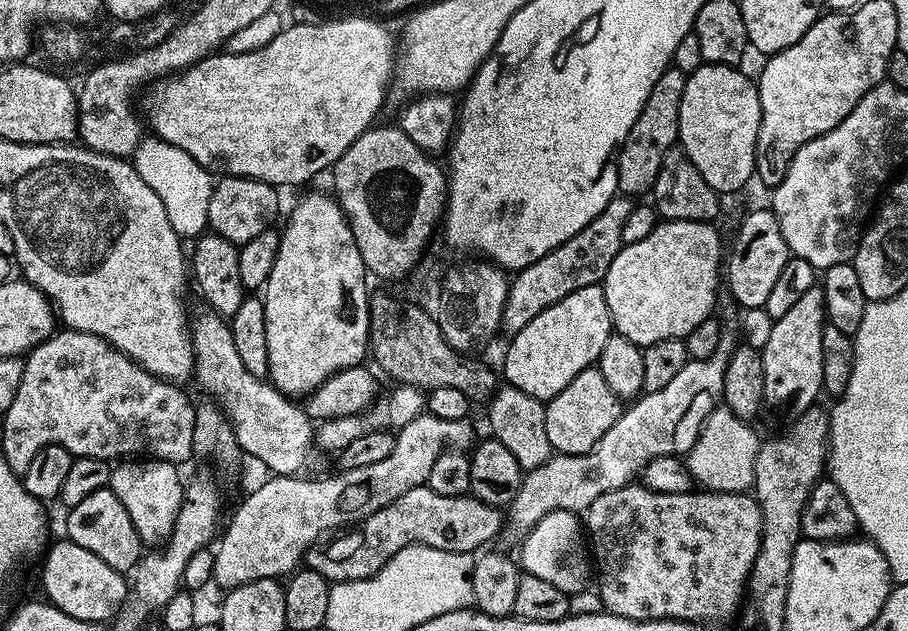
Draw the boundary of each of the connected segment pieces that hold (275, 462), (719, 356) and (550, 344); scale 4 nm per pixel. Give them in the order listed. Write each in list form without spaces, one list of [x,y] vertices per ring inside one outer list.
[[[204,310],[197,320],[193,319],[190,324],[192,334],[192,353],[196,359],[194,369],[195,383],[200,383],[200,388],[211,399],[219,404],[220,409],[228,415],[228,421],[236,431],[236,440],[240,444],[241,453],[245,457],[253,456],[261,460],[273,476],[299,476],[305,470],[304,467],[318,456],[318,448],[314,443],[316,428],[313,420],[295,399],[289,398],[283,392],[279,392],[267,379],[254,378],[242,366],[242,358],[238,358],[238,350],[234,346],[234,338],[229,321],[225,317],[217,316],[211,310]]]
[[[725,330],[718,342],[718,350],[714,350],[714,354],[710,354],[710,358],[689,359],[688,364],[682,366],[682,371],[665,388],[644,392],[639,398],[633,399],[621,411],[618,422],[614,422],[614,426],[610,426],[610,430],[606,430],[606,434],[602,434],[600,441],[586,454],[577,456],[553,454],[545,464],[527,472],[518,494],[512,499],[512,503],[507,505],[507,527],[509,524],[514,531],[520,532],[519,534],[527,534],[544,515],[550,514],[551,511],[587,513],[594,498],[598,498],[610,490],[625,488],[626,485],[633,483],[654,458],[659,456],[683,457],[700,437],[700,431],[708,415],[721,403],[724,394],[726,366],[737,346],[737,341],[732,341],[732,332]]]
[[[600,284],[594,286],[582,286],[582,290],[574,290],[574,294],[566,294],[566,298],[562,298],[562,302],[554,302],[554,306],[546,306],[546,310],[542,310],[542,314],[538,314],[538,318],[534,318],[531,322],[526,322],[526,326],[522,326],[522,330],[518,330],[511,337],[512,340],[508,344],[508,349],[504,352],[504,372],[502,368],[502,376],[504,376],[511,387],[522,390],[522,394],[530,394],[530,398],[547,402],[553,400],[558,394],[562,394],[562,390],[566,390],[566,386],[570,386],[570,382],[574,382],[574,378],[578,378],[578,374],[582,370],[593,367],[599,361],[602,354],[602,346],[606,346],[606,342],[614,334],[612,319],[610,318],[610,306],[606,306],[606,294]]]

